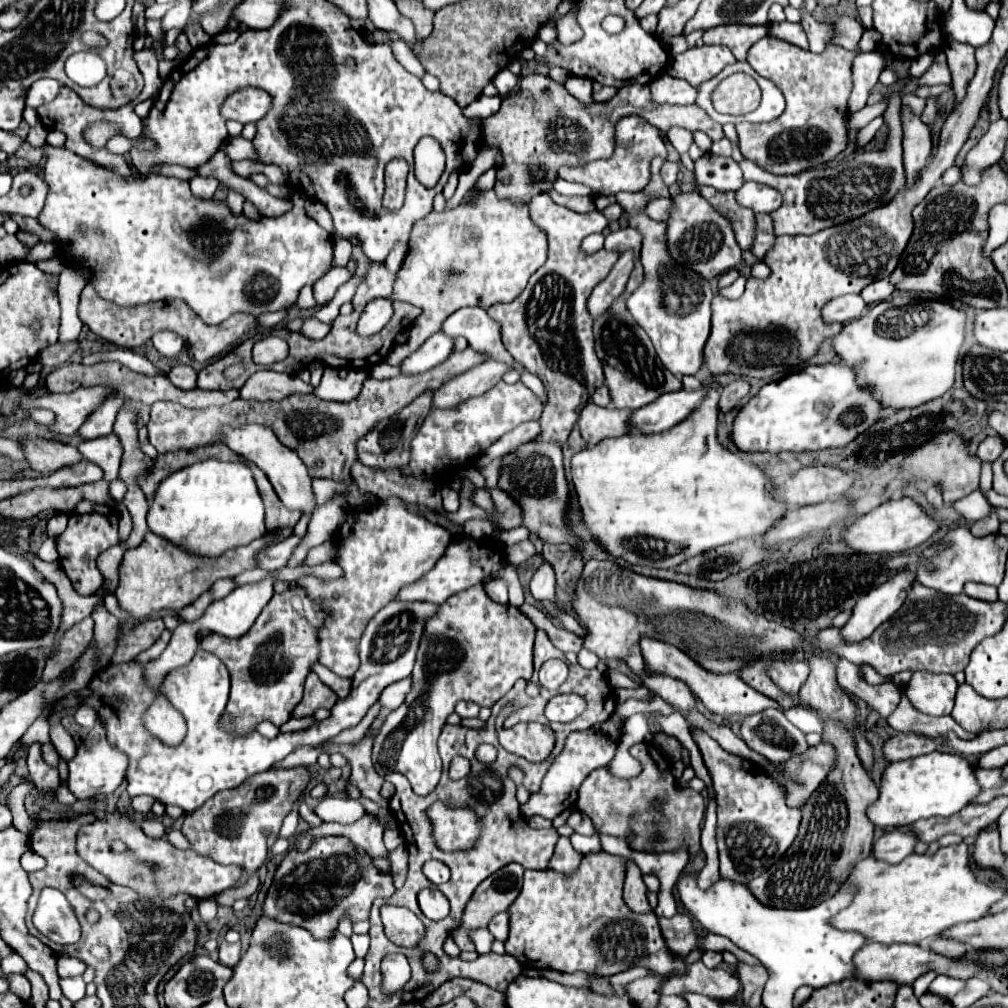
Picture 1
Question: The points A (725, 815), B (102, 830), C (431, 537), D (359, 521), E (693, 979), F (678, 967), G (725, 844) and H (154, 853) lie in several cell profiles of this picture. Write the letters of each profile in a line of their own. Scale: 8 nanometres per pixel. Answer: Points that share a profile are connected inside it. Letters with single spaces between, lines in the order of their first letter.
A G
B H
C D
E
F

